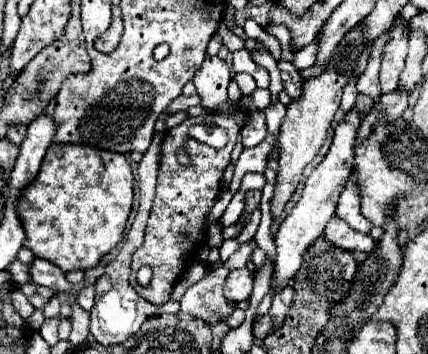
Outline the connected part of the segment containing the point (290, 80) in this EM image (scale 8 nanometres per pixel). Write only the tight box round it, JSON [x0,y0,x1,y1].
[278,59,304,99]

